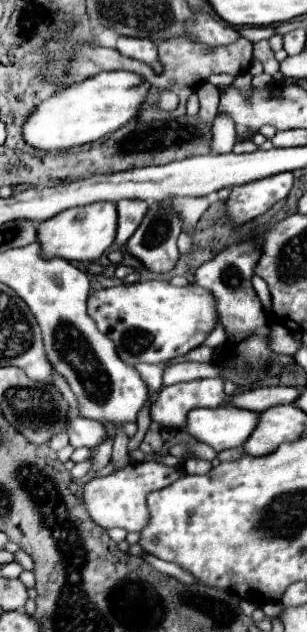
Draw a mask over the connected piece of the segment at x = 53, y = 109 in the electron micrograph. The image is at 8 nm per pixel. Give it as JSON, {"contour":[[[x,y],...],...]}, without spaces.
{"contour":[[[126,70],[100,72],[42,102],[24,124],[24,140],[48,152],[100,140],[138,116],[148,90],[150,84],[140,74]]]}

